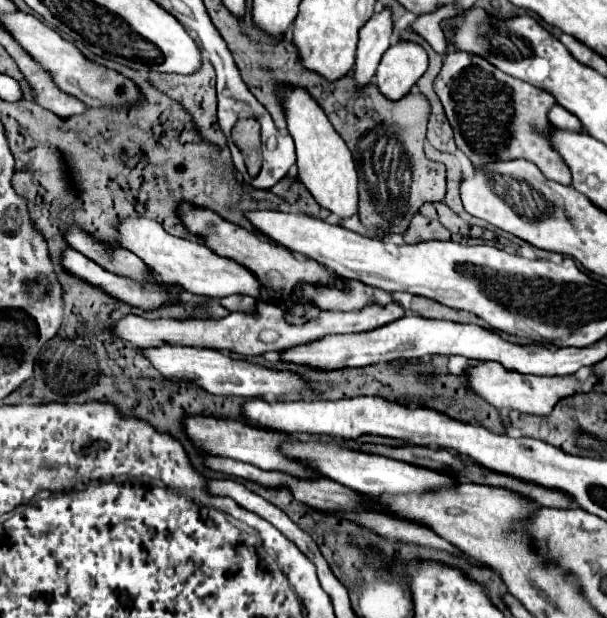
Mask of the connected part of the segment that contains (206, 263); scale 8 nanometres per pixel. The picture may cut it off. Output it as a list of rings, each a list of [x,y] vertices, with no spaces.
[[[125,218],[117,226],[117,242],[121,248],[137,254],[145,266],[149,268],[151,276],[165,284],[165,286],[181,286],[185,292],[201,294],[209,298],[225,298],[231,294],[249,294],[261,300],[261,284],[259,280],[241,264],[221,258],[209,248],[205,248],[199,242],[183,240],[177,236],[171,236],[163,230],[163,226],[149,218]]]

